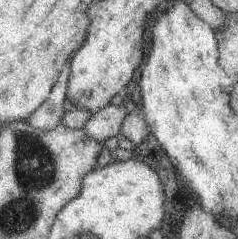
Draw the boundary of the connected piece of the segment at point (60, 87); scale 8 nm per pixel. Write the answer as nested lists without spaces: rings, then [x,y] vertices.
[[[70,61],[60,69],[57,81],[50,96],[28,117],[28,122],[36,128],[53,129],[61,124],[65,113],[64,103],[67,97],[67,86],[70,79]]]

